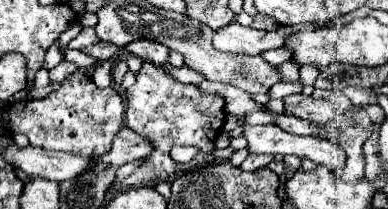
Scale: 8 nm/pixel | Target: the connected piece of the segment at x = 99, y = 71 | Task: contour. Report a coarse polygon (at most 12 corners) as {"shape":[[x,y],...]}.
{"shape":[[119,54],[97,64],[91,74],[95,84],[111,84]]}

